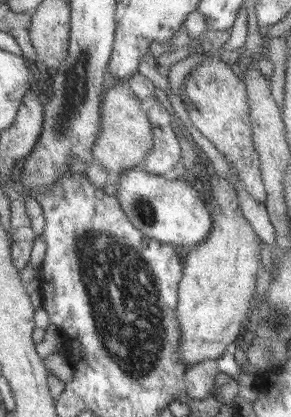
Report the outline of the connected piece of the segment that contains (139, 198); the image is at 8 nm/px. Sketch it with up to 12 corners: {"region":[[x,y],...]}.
{"region":[[141,166],[118,177],[128,220],[190,250],[210,234],[204,197]]}

